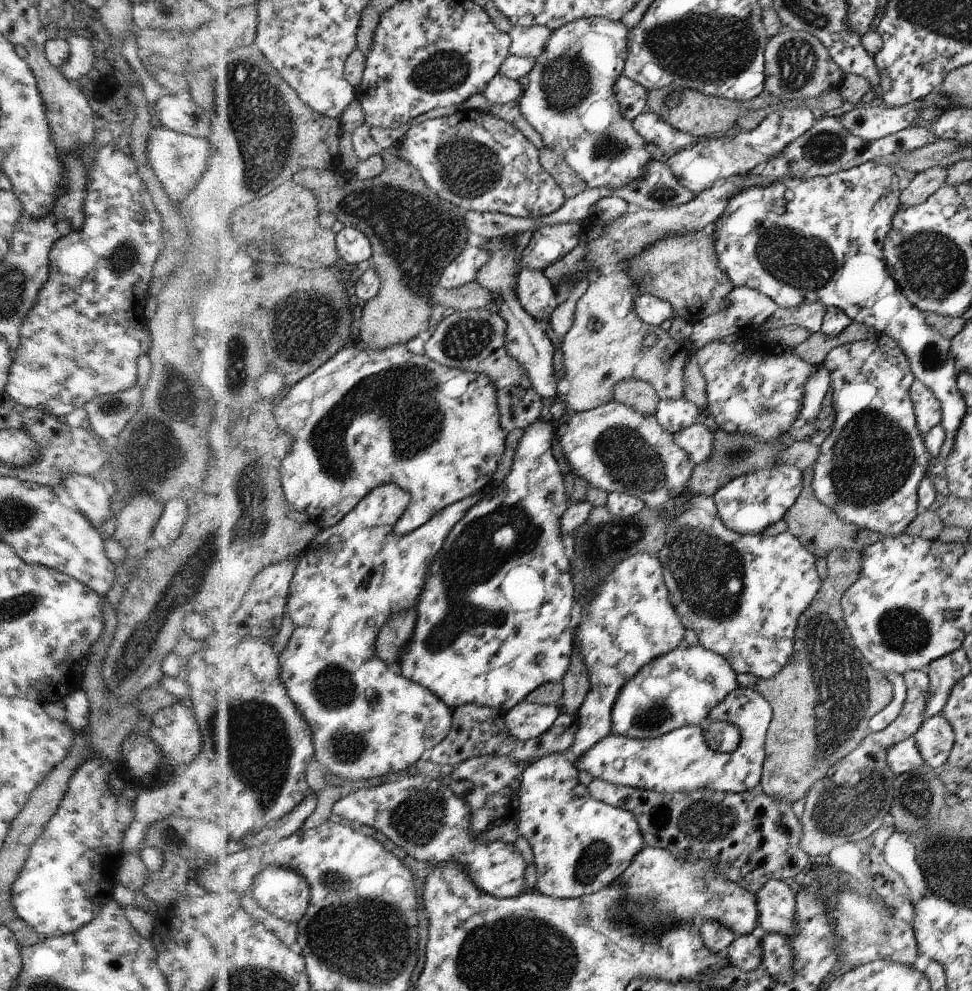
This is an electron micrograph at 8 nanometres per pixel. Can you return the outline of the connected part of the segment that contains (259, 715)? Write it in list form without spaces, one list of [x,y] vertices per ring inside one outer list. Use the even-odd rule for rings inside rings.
[[[250,637],[237,645],[233,645],[232,648],[206,647],[206,650],[199,650],[196,654],[184,658],[184,665],[185,669],[182,678],[188,686],[188,696],[191,700],[190,707],[195,712],[195,717],[201,730],[203,739],[202,750],[189,766],[182,768],[165,785],[160,784],[158,788],[148,788],[137,794],[135,800],[135,819],[130,825],[129,830],[125,832],[125,837],[122,841],[124,858],[127,858],[129,852],[133,851],[140,844],[140,841],[145,837],[145,830],[149,829],[149,826],[153,825],[154,821],[161,821],[164,817],[202,819],[220,825],[222,828],[228,825],[232,830],[232,834],[234,834],[234,845],[238,843],[244,844],[250,835],[257,834],[258,831],[266,828],[271,823],[292,814],[307,799],[306,792],[310,788],[310,782],[306,778],[306,768],[308,768],[306,762],[310,764],[310,760],[316,754],[313,730],[310,723],[305,719],[305,715],[298,708],[297,703],[290,696],[289,690],[281,677],[282,664],[280,664],[280,656],[274,652],[272,645],[263,642],[261,637]]]

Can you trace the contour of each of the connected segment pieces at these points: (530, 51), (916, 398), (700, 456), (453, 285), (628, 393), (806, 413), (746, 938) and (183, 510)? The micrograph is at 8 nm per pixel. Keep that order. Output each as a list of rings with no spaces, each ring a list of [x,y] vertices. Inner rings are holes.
[[[546,25],[531,27],[513,26],[509,35],[512,39],[510,52],[519,57],[539,57],[545,49],[546,43],[552,34]]]
[[[920,379],[912,384],[913,406],[916,408],[918,428],[924,436],[929,430],[941,424],[944,408],[941,401]]]
[[[694,423],[688,428],[679,430],[675,435],[676,442],[682,446],[690,458],[697,464],[706,461],[714,450],[715,436],[709,423]]]
[[[467,242],[465,252],[446,269],[439,284],[448,290],[461,289],[475,280],[477,270],[487,263],[488,257],[483,246],[472,246]]]
[[[624,379],[616,383],[613,398],[644,414],[653,415],[660,399],[650,383],[636,379]]]
[[[817,366],[805,385],[803,408],[798,416],[799,425],[814,422],[820,412],[827,390],[831,387],[831,374],[824,366]]]
[[[756,928],[754,932],[734,939],[734,942],[731,942],[724,952],[728,958],[728,964],[743,971],[758,968],[763,955],[762,933],[762,930]]]
[[[176,497],[165,502],[160,518],[152,529],[152,536],[158,540],[160,547],[169,547],[180,539],[180,531],[188,518],[187,501]]]

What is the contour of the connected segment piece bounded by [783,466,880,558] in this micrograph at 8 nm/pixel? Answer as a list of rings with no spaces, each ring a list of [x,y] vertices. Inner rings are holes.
[[[808,466],[802,471],[802,492],[798,494],[794,506],[785,514],[784,520],[787,530],[797,535],[800,542],[818,558],[826,557],[834,549],[848,549],[861,551],[864,547],[880,540],[880,536],[867,528],[860,528],[855,524],[842,520],[831,508],[820,502],[813,491],[813,466]]]

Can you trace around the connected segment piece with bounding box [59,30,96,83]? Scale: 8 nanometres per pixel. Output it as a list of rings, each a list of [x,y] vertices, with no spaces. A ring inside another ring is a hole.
[[[80,33],[79,38],[70,38],[70,56],[68,62],[59,68],[64,77],[72,83],[78,81],[92,68],[96,48],[91,34]]]

